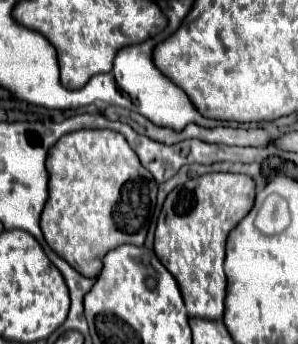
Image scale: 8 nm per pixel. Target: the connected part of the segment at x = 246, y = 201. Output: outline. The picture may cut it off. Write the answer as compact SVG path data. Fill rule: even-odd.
M204 174L174 188L162 206L154 252L180 284L188 314L208 320L224 316L226 238L252 210L256 182L246 174Z

